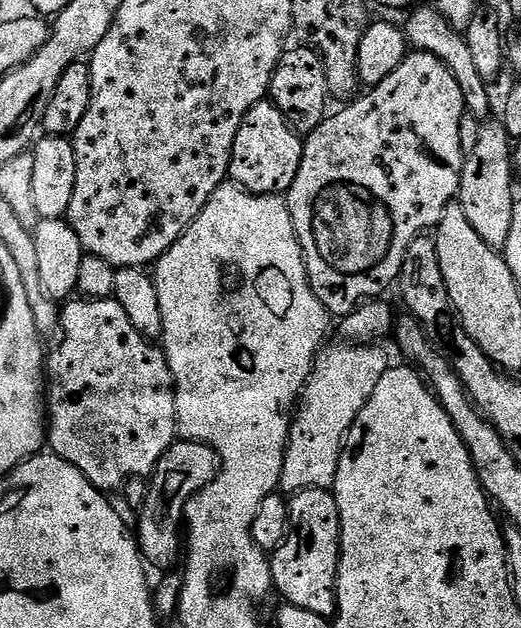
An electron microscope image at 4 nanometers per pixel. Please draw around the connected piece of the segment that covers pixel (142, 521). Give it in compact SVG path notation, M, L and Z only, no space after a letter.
M177 440L161 456L149 476L149 496L145 508L138 511L137 541L140 551L152 567L171 566L181 558L181 527L185 522L187 501L198 494L219 473L219 458L215 450L200 442Z

